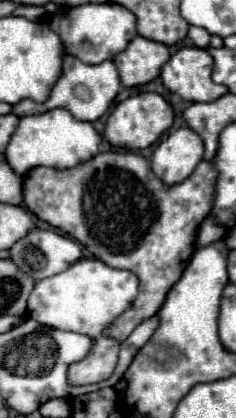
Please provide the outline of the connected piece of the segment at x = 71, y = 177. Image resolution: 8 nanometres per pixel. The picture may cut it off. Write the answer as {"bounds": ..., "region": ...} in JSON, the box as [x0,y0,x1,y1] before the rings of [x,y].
{"bounds":[23,152,217,342],"region":[[[101,152],[93,156],[91,160],[69,168],[69,170],[55,170],[37,166],[29,170],[23,178],[23,196],[25,206],[39,216],[43,222],[59,228],[61,232],[73,236],[77,242],[81,242],[97,260],[105,262],[111,268],[129,270],[139,278],[139,294],[131,302],[131,306],[119,314],[111,326],[103,330],[103,336],[115,338],[123,342],[135,326],[139,326],[143,320],[151,318],[159,312],[161,304],[165,302],[167,292],[171,286],[181,278],[183,270],[187,268],[189,258],[195,252],[195,236],[199,224],[209,216],[213,206],[213,194],[215,194],[215,178],[217,172],[211,168],[211,162],[201,162],[195,172],[173,186],[163,184],[149,168],[149,162],[141,154],[133,152]]]}

